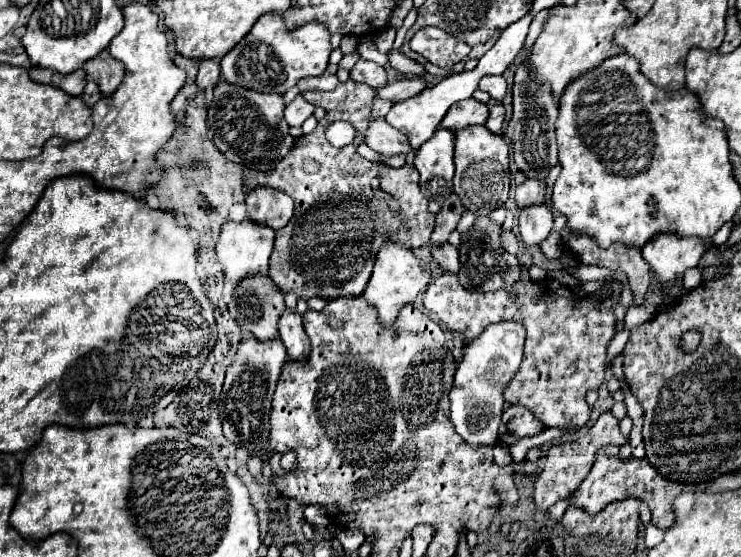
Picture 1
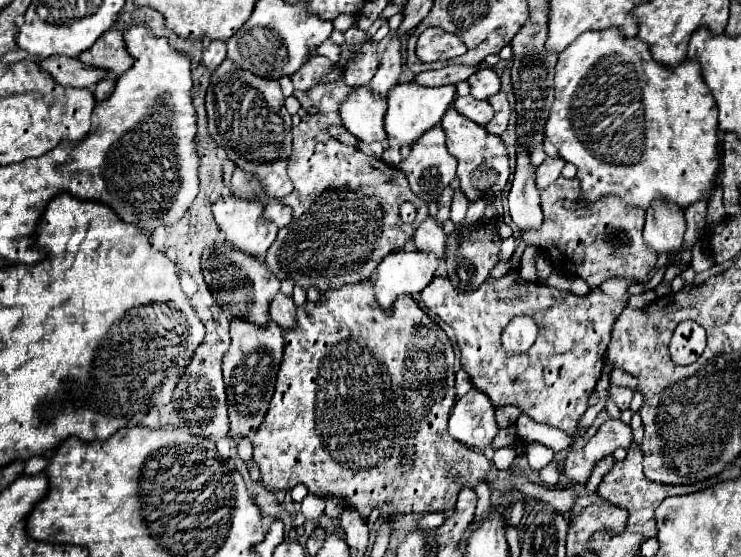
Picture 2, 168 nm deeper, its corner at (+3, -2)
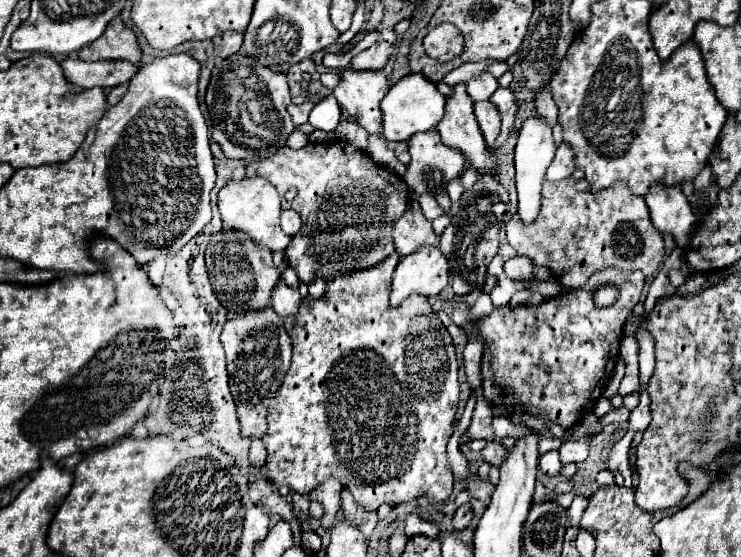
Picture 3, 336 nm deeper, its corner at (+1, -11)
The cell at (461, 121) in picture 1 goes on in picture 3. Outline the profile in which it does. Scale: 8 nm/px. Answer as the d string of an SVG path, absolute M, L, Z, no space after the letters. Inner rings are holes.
M481 101L481 103L475 103L473 107L475 107L477 123L479 123L481 131L483 131L485 141L487 141L487 147L493 147L493 141L497 139L499 127L501 127L499 111L491 101Z

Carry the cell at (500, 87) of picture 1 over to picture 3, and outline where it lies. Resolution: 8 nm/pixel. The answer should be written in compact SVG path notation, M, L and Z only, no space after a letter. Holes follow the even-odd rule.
M481 73L479 77L467 81L467 93L473 101L487 101L497 91L497 87L499 87L497 79L487 73Z

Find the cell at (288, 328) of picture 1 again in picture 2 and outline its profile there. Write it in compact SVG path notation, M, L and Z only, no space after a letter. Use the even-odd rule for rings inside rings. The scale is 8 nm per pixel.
M279 292L269 304L269 316L275 322L279 322L283 330L295 328L295 312L297 312L297 306L293 302L293 296L285 296L283 292Z

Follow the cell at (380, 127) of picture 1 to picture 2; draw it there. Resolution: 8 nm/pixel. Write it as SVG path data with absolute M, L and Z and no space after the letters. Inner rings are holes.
M357 86L341 104L341 118L345 128L361 142L385 142L383 116L387 100L377 96L369 86Z

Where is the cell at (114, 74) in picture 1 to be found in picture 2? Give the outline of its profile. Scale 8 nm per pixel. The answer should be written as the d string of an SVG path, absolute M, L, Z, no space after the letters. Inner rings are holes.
M111 26L107 34L103 34L89 50L79 54L79 60L91 66L105 68L115 76L121 76L133 64L133 58L125 48L123 34L115 26Z

